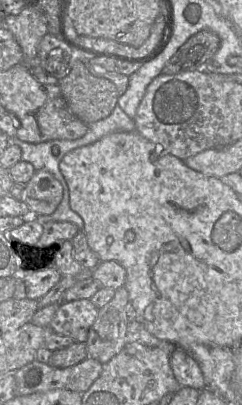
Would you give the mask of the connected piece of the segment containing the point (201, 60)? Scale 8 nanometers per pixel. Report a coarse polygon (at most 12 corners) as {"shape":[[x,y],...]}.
{"shape":[[203,29],[166,62],[162,74],[204,70],[220,38]]}

